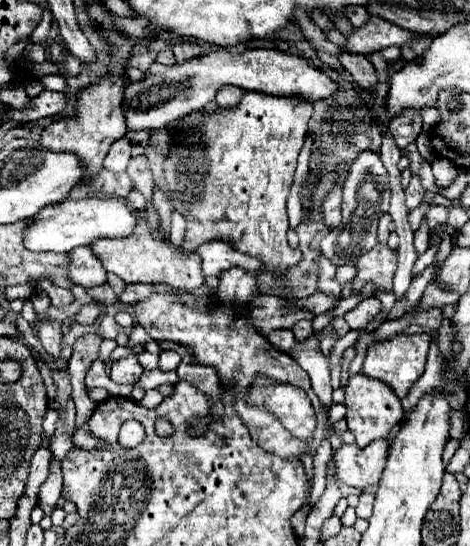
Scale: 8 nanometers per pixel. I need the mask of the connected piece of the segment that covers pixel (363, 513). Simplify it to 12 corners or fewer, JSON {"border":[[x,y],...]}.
{"border":[[371,493],[359,495],[357,517],[369,519],[375,497]]}

